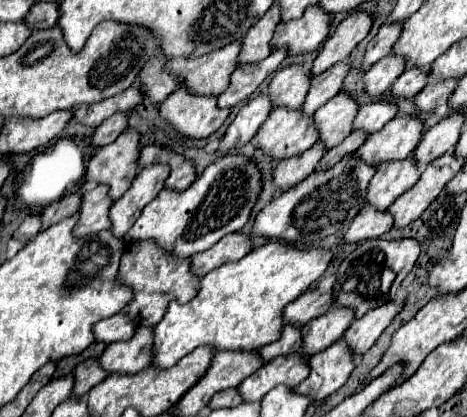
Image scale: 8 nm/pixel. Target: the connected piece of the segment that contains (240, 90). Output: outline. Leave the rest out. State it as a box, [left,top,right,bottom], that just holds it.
[218,49,286,109]

